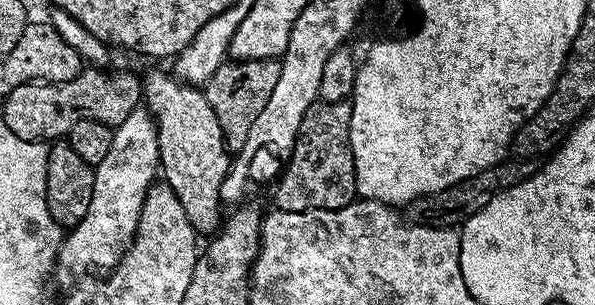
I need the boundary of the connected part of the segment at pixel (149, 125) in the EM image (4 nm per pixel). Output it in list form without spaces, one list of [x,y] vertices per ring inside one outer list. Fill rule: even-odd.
[[[139,107],[123,119],[113,129],[111,139],[111,151],[103,158],[103,163],[96,165],[93,171],[93,190],[91,191],[91,203],[87,207],[87,215],[78,225],[68,230],[67,236],[57,254],[55,264],[55,277],[65,284],[65,287],[72,286],[78,275],[88,274],[90,271],[113,270],[121,262],[121,256],[129,248],[130,241],[136,231],[137,221],[140,219],[141,208],[145,206],[145,199],[149,195],[149,186],[154,184],[158,176],[161,156],[159,155],[159,139],[157,138],[157,124],[148,109]]]

